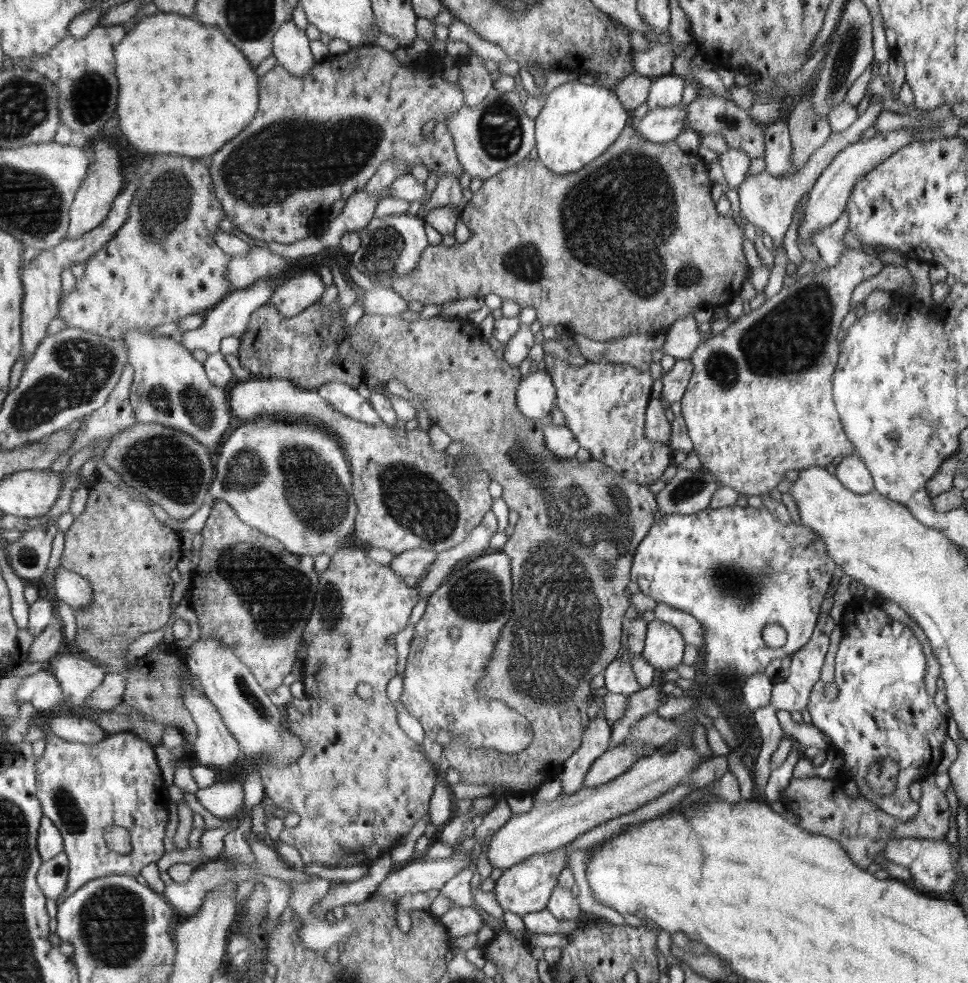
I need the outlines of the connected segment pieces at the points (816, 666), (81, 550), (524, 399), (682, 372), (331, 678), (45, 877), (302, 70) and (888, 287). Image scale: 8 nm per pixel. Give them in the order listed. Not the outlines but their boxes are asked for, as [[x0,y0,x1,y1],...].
[[771,614,835,712],[61,482,199,746],[515,370,555,422],[659,360,693,406],[259,536,435,868],[37,852,69,900],[273,22,317,76],[851,264,915,314]]

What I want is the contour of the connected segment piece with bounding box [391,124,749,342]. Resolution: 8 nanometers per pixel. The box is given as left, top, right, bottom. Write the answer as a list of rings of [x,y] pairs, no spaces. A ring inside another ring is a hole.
[[[627,124],[621,130],[619,138],[605,150],[603,156],[597,156],[583,170],[571,172],[571,176],[555,176],[539,160],[529,160],[529,158],[525,158],[525,160],[531,168],[535,168],[535,164],[537,164],[537,176],[533,170],[533,174],[531,172],[517,172],[513,176],[495,174],[493,178],[483,180],[483,186],[477,190],[477,194],[473,194],[471,200],[465,204],[465,208],[459,210],[459,218],[471,234],[469,240],[465,244],[455,244],[449,248],[443,248],[443,246],[425,248],[421,254],[419,266],[411,274],[391,278],[391,290],[397,296],[401,296],[407,304],[419,302],[419,304],[443,306],[447,302],[475,298],[477,294],[481,294],[481,296],[495,294],[503,302],[505,300],[517,302],[519,308],[525,308],[525,306],[535,308],[537,318],[541,320],[543,328],[545,326],[563,326],[571,334],[581,334],[595,342],[609,342],[609,340],[617,340],[617,338],[631,336],[631,334],[643,334],[643,332],[653,330],[655,326],[667,330],[671,324],[681,320],[685,314],[693,314],[697,308],[715,308],[715,306],[723,306],[723,304],[727,306],[735,296],[739,296],[741,282],[747,278],[747,268],[749,268],[743,258],[743,252],[741,252],[743,230],[735,224],[735,220],[723,220],[723,214],[717,212],[717,206],[711,200],[713,182],[709,180],[709,168],[697,154],[687,154],[687,152],[679,150],[679,146],[675,142],[667,142],[667,144],[647,142],[637,134],[633,124]],[[529,190],[537,192],[537,208],[515,208],[515,206],[525,204],[523,200],[529,194]]]

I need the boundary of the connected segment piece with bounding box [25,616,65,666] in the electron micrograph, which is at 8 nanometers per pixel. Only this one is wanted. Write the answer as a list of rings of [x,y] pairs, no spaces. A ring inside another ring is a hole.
[[[53,616],[53,622],[43,628],[43,632],[39,636],[35,636],[35,640],[31,642],[29,650],[27,650],[27,664],[49,664],[49,660],[53,660],[57,656],[57,650],[61,646],[63,640],[63,626],[59,616]]]

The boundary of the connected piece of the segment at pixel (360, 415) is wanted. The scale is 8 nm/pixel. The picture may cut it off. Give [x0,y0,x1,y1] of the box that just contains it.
[315,382,381,424]

